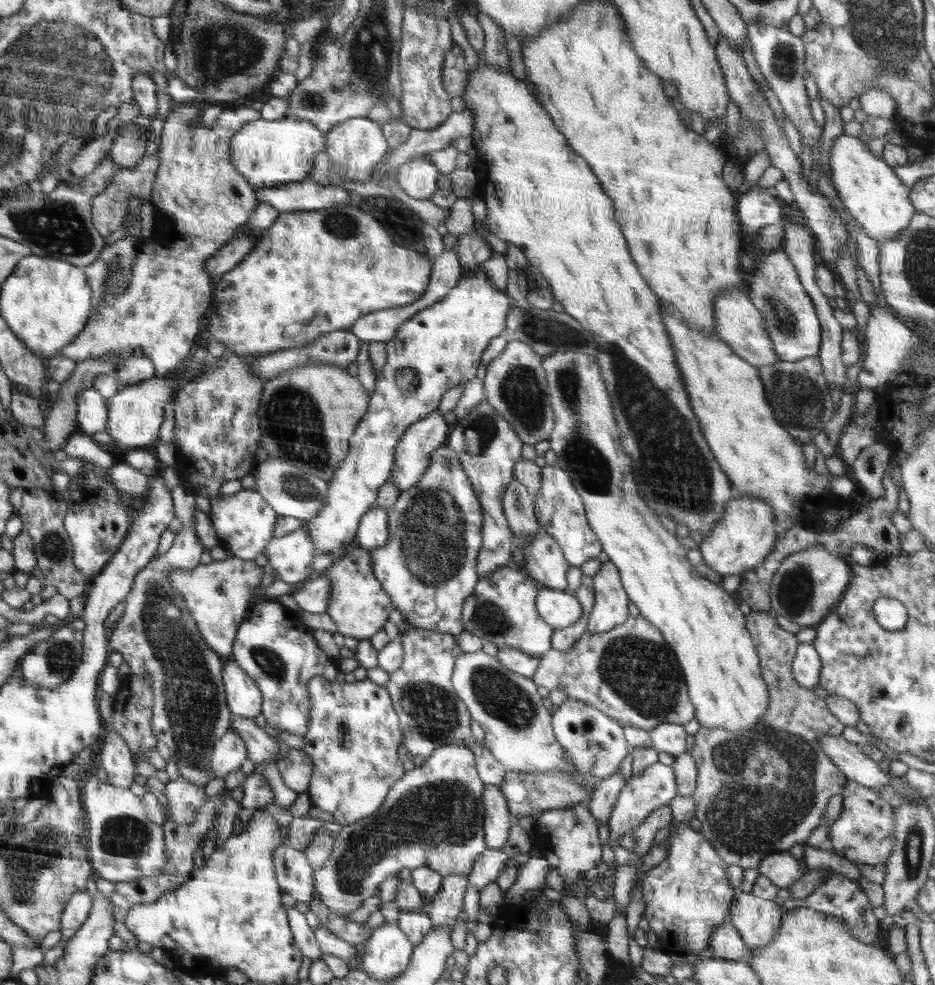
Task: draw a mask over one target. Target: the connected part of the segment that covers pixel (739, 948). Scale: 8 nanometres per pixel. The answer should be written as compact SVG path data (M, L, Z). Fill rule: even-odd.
M725 922L716 928L708 940L708 948L712 948L714 958L725 960L745 960L748 950L742 941L738 930L730 922Z

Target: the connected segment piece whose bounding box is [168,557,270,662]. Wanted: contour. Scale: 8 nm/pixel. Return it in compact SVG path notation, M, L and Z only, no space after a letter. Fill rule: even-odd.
M228 557L219 562L200 564L192 570L172 570L168 574L168 582L172 590L184 599L186 610L194 619L204 642L226 662L232 659L234 639L239 624L245 620L244 614L252 594L269 577L269 568L258 567L254 561Z

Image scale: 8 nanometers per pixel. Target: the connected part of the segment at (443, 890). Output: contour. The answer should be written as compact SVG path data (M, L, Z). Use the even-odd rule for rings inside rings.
M469 874L443 876L440 890L426 904L426 912L433 928L454 928L463 911L463 898Z

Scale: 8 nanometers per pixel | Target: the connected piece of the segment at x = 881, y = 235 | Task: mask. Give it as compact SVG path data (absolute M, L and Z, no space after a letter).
M843 132L833 140L829 165L837 194L868 238L877 242L890 242L902 234L917 212L909 197L911 187L905 185L882 158L874 156L867 143L858 137L844 135Z

